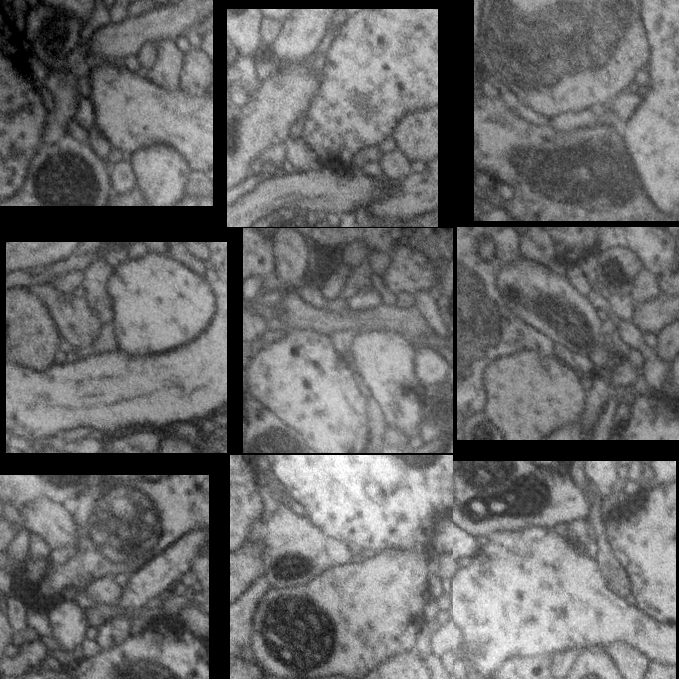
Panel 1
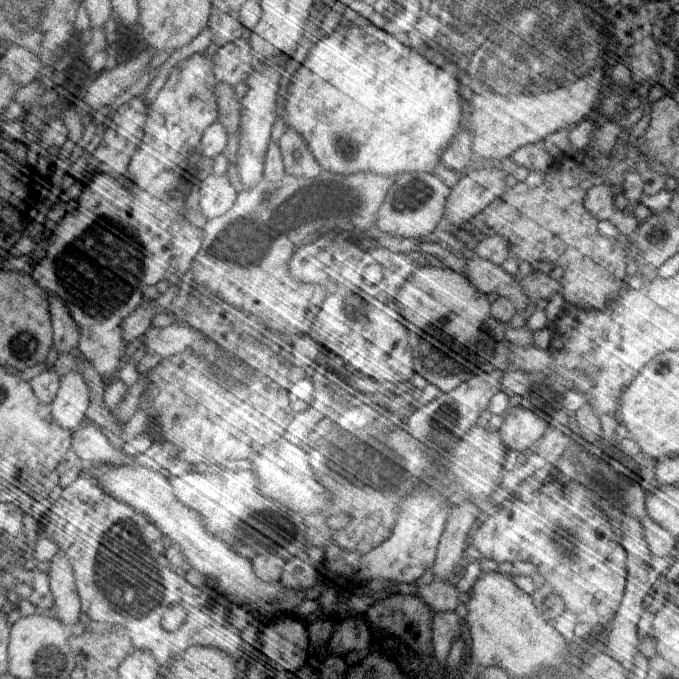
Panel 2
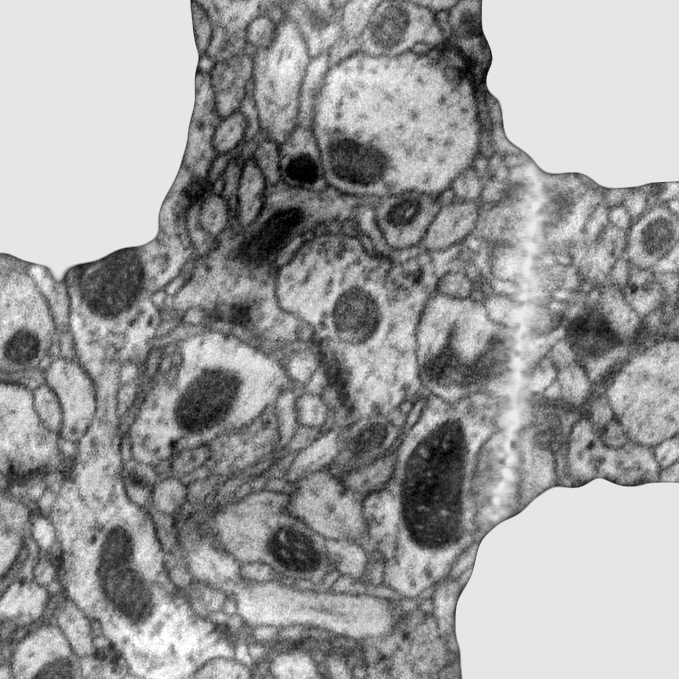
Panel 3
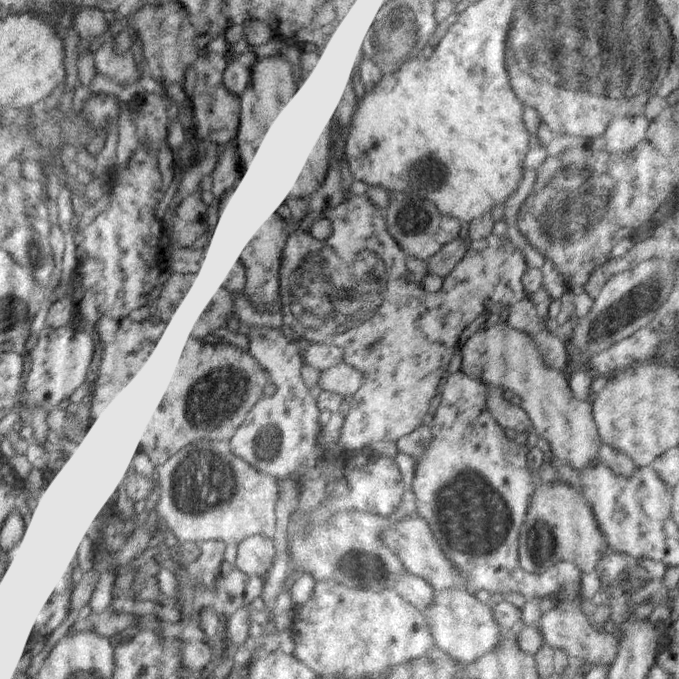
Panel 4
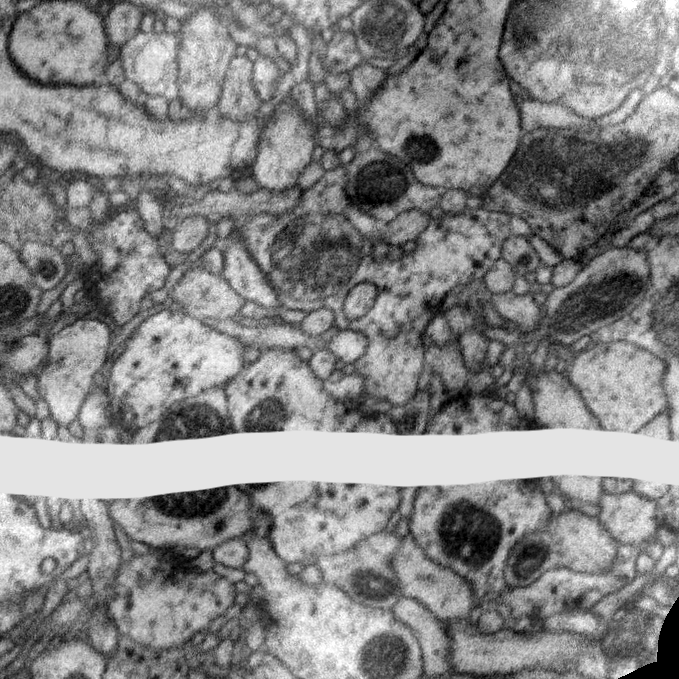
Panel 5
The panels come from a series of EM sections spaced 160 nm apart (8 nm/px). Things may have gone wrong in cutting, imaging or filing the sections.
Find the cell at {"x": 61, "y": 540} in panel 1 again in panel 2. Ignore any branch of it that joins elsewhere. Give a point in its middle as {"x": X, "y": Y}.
{"x": 478, "y": 190}

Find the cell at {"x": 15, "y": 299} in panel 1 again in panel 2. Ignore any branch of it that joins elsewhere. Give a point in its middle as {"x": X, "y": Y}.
{"x": 175, "y": 2}

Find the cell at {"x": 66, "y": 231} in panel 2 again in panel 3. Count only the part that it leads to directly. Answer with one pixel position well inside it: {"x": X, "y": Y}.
{"x": 112, "y": 568}

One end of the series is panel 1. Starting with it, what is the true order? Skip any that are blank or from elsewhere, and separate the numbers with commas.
1, 5, 4, 3, 2

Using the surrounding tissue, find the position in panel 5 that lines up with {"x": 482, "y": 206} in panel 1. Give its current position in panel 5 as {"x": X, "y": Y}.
{"x": 669, "y": 203}

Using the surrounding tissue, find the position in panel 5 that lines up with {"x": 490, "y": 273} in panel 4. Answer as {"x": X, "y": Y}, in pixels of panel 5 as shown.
{"x": 468, "y": 232}

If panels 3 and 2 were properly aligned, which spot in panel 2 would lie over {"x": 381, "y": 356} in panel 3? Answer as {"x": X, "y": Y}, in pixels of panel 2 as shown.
{"x": 382, "y": 344}

